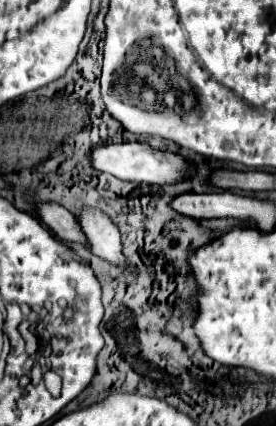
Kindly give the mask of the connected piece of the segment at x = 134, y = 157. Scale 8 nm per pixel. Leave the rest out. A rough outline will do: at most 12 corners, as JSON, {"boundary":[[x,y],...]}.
{"boundary":[[147,143],[95,145],[91,167],[149,185],[185,177],[181,155]]}

